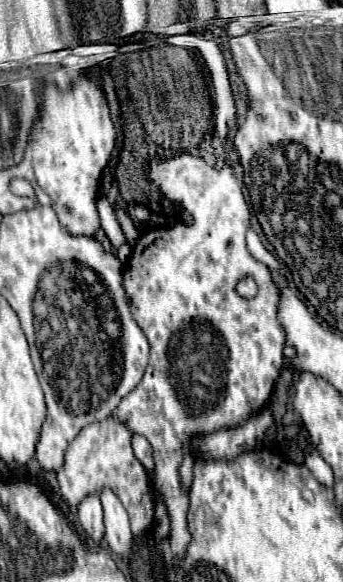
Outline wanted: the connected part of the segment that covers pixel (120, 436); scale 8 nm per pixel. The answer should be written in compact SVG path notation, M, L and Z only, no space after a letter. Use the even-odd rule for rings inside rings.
M109 416L107 420L101 422L93 422L79 432L79 436L71 442L67 450L65 466L57 472L57 480L61 486L61 494L65 496L69 506L79 506L83 498L99 496L103 488L109 488L125 506L135 536L141 536L153 530L155 526L157 502L151 488L149 472L133 454L129 428L115 416Z

